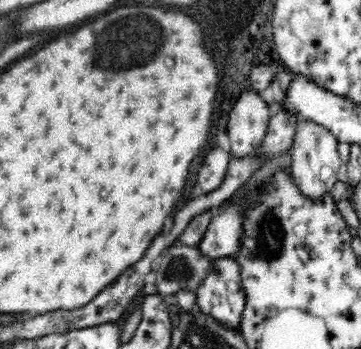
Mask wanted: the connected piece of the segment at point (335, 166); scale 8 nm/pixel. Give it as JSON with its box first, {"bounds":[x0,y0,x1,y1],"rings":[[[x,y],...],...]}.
{"bounds":[290,120,341,200],"rings":[[[300,120],[295,125],[294,140],[290,146],[292,159],[290,172],[302,194],[309,199],[318,200],[320,196],[324,196],[326,192],[330,192],[334,188],[341,166],[338,144],[338,140],[332,135],[332,132],[320,124]]]}

